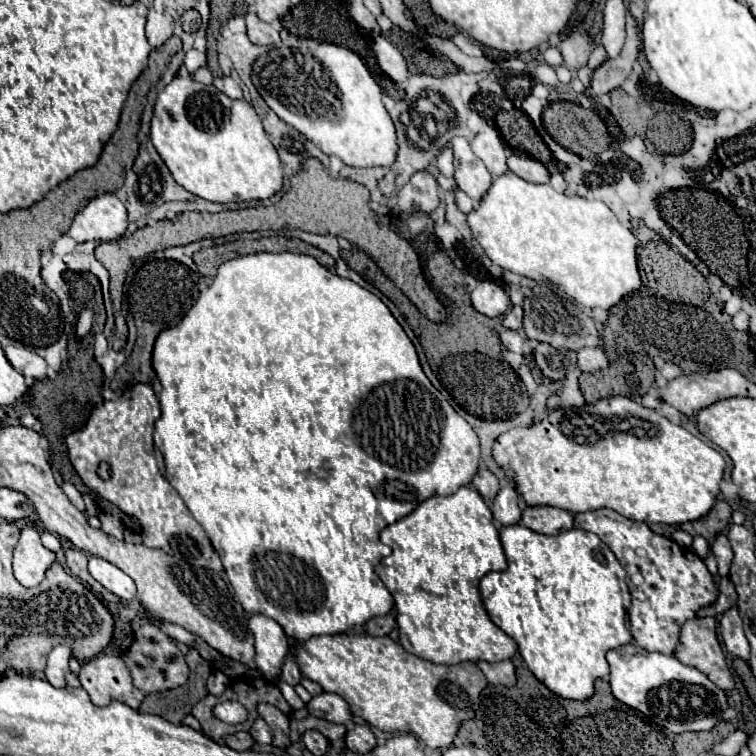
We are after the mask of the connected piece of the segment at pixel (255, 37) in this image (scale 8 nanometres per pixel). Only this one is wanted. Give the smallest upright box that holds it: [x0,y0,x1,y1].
[245,14,279,44]

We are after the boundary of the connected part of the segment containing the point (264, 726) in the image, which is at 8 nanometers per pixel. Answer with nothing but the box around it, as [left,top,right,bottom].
[251,718,273,744]

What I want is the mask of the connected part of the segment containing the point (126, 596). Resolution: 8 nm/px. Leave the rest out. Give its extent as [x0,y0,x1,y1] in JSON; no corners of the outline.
[89,556,137,602]

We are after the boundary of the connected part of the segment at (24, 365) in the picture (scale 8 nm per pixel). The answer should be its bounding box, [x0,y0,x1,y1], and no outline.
[3,346,47,382]

